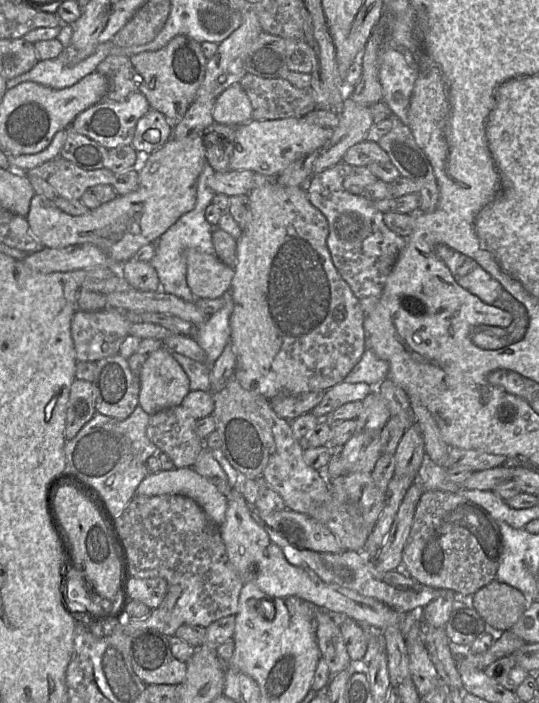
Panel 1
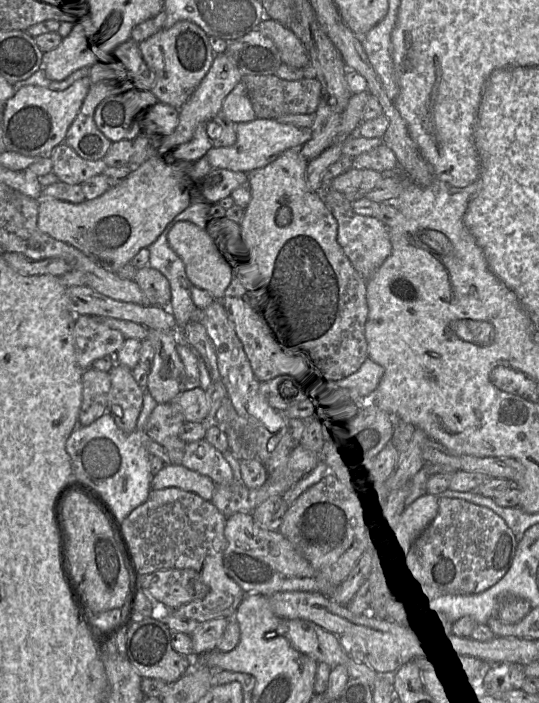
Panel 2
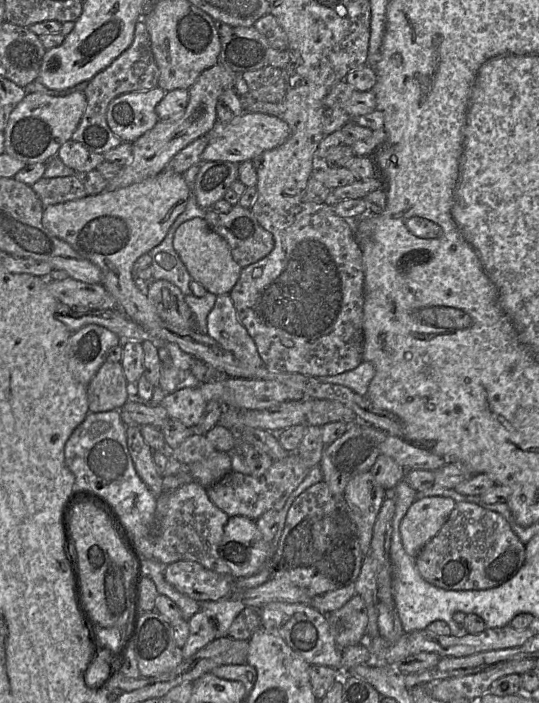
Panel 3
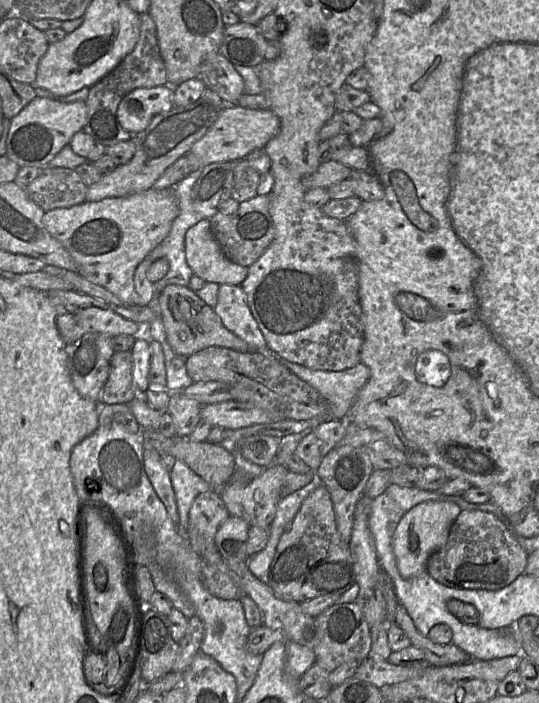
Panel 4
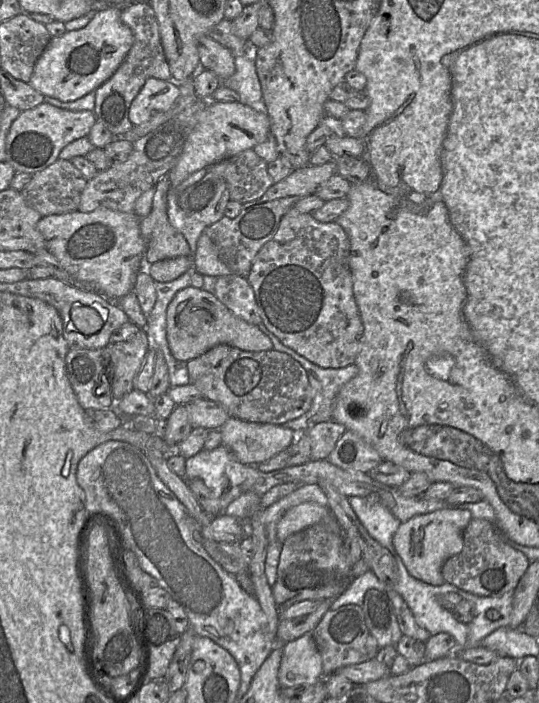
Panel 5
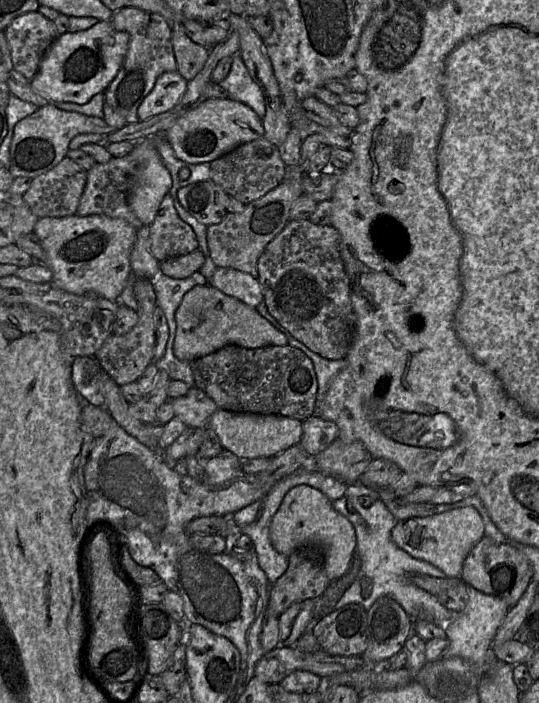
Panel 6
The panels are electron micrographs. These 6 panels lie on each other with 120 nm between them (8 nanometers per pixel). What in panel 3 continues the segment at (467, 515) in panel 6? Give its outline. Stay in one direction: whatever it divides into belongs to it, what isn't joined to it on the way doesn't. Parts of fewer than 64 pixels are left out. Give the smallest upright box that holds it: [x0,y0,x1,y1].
[400,496,456,558]

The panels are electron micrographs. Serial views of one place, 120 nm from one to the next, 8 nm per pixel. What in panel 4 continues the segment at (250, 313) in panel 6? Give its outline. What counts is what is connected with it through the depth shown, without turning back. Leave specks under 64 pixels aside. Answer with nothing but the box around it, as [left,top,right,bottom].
[158,286,251,358]

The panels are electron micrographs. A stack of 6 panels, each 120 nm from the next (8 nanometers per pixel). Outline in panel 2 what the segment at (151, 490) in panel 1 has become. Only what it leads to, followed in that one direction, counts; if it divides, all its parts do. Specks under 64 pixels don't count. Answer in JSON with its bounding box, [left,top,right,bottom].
[151,464,216,501]

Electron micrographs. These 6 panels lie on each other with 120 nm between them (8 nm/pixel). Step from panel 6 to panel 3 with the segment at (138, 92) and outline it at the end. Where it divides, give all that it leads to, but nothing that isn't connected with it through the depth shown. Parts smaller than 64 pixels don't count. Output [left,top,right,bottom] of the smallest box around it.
[71,19,159,154]

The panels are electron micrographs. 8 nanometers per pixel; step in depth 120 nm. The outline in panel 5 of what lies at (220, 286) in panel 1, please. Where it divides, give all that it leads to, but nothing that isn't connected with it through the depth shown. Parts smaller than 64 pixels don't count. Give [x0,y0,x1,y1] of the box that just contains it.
[193,231,234,277]

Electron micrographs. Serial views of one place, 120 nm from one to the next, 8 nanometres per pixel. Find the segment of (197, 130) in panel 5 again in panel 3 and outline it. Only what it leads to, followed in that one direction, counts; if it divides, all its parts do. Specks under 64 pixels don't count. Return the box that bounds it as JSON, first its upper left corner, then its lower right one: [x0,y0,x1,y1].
[201,112,290,164]

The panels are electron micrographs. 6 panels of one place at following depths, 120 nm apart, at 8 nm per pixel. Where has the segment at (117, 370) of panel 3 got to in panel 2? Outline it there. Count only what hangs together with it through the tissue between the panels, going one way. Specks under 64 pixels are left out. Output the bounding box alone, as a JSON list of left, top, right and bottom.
[78,368,110,426]

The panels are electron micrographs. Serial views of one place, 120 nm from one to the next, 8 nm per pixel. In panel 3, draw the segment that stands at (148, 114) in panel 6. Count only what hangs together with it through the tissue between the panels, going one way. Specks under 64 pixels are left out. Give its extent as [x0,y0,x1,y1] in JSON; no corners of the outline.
[106,87,165,142]

